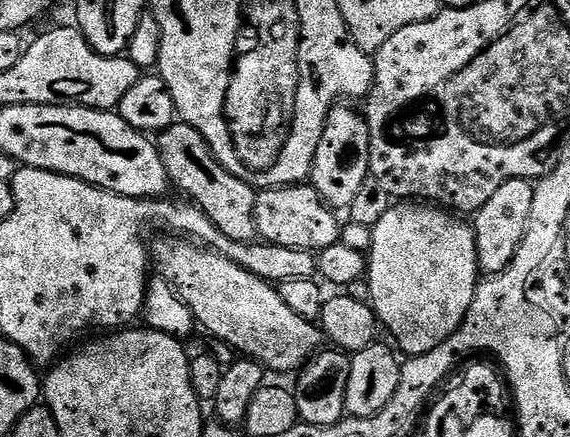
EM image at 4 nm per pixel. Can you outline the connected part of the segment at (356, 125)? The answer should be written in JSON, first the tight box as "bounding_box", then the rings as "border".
{"bounding_box":[310,103,370,211],"border":[[[337,103],[328,112],[328,118],[322,131],[322,139],[318,139],[318,151],[314,151],[314,163],[312,164],[312,175],[310,184],[318,191],[318,195],[326,204],[332,206],[333,210],[346,211],[354,203],[362,183],[370,176],[370,131],[365,114],[356,109],[351,109],[351,104]]]}

